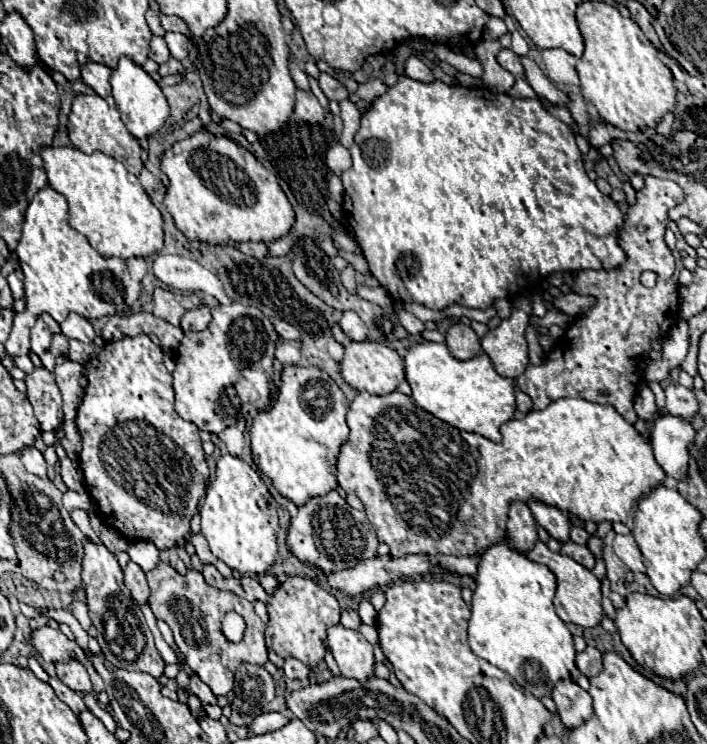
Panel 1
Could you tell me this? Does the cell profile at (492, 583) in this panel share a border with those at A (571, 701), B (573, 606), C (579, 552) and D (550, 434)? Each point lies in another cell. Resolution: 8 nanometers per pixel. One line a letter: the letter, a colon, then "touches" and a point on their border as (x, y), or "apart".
A: touches (553, 687)
B: touches (556, 585)
C: apart
D: touches (492, 545)

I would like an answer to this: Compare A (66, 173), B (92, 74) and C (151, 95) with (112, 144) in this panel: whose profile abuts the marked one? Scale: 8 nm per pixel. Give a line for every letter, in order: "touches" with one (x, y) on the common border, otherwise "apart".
A: touches (107, 155)
B: touches (100, 95)
C: touches (125, 125)

